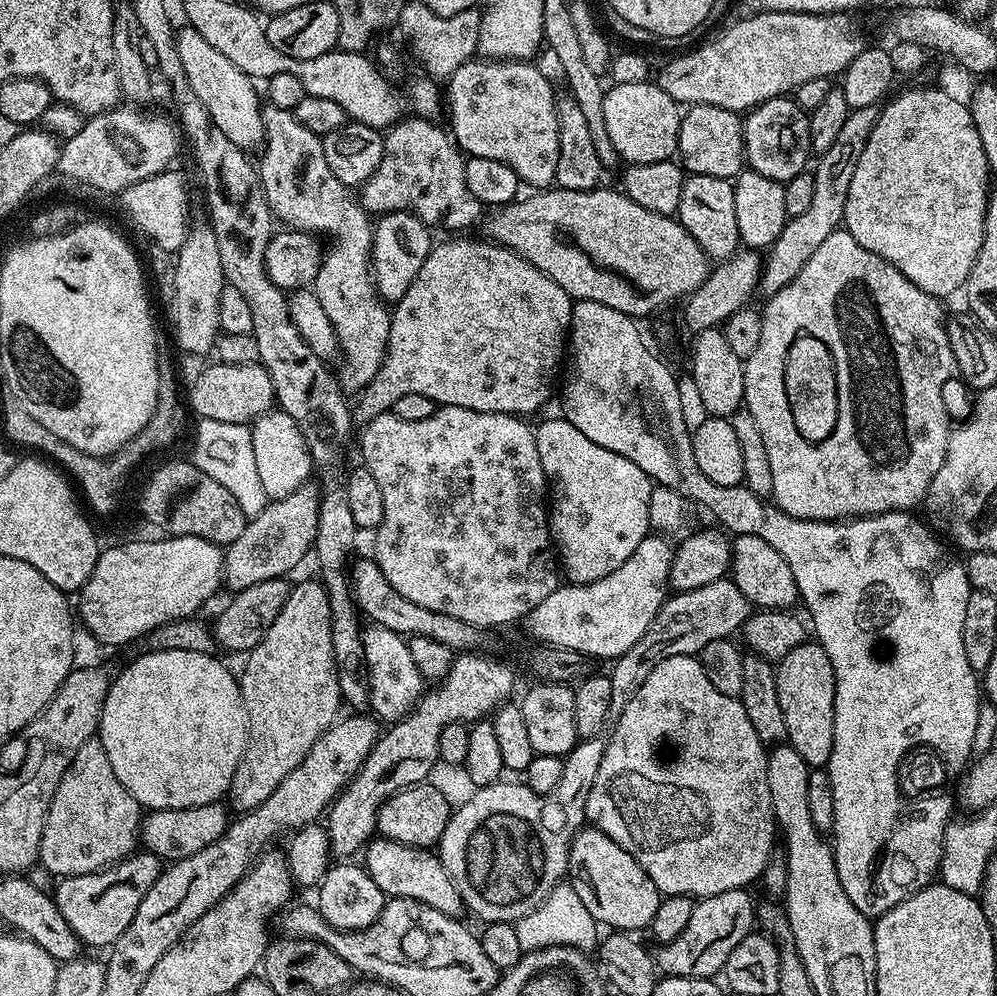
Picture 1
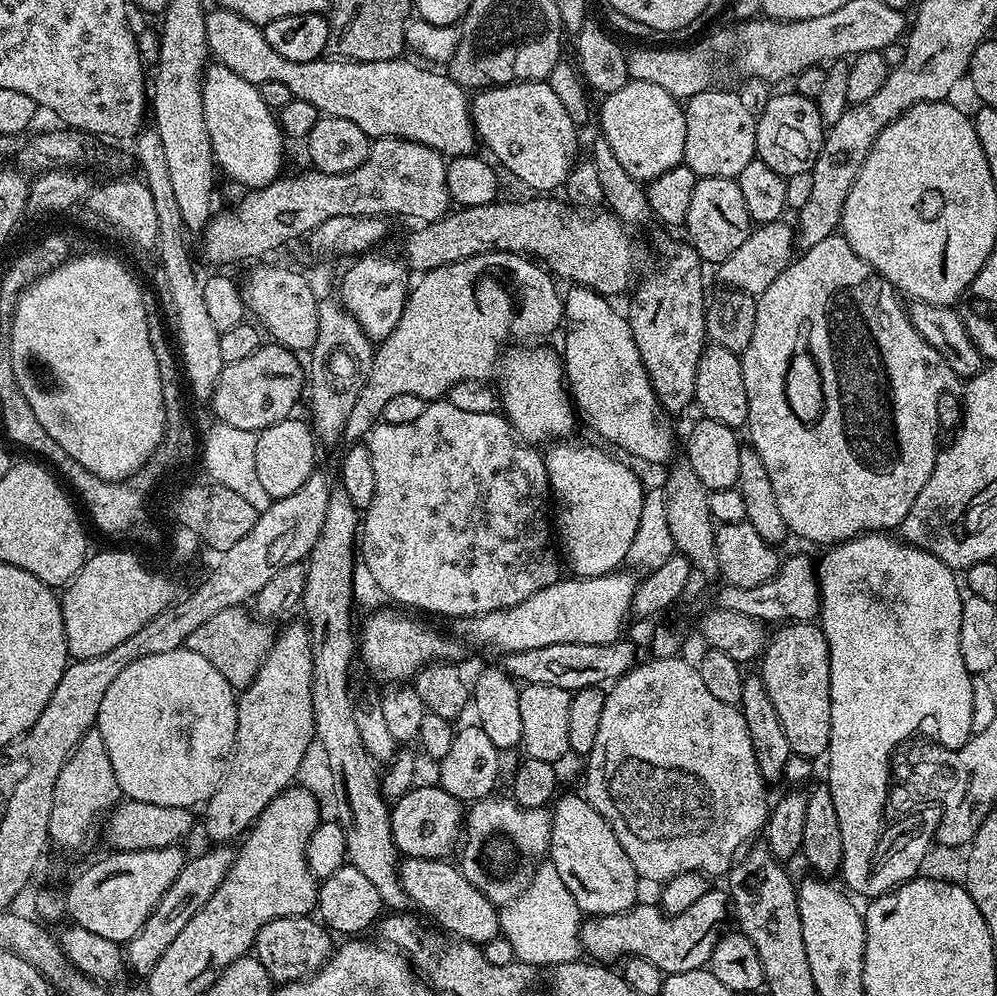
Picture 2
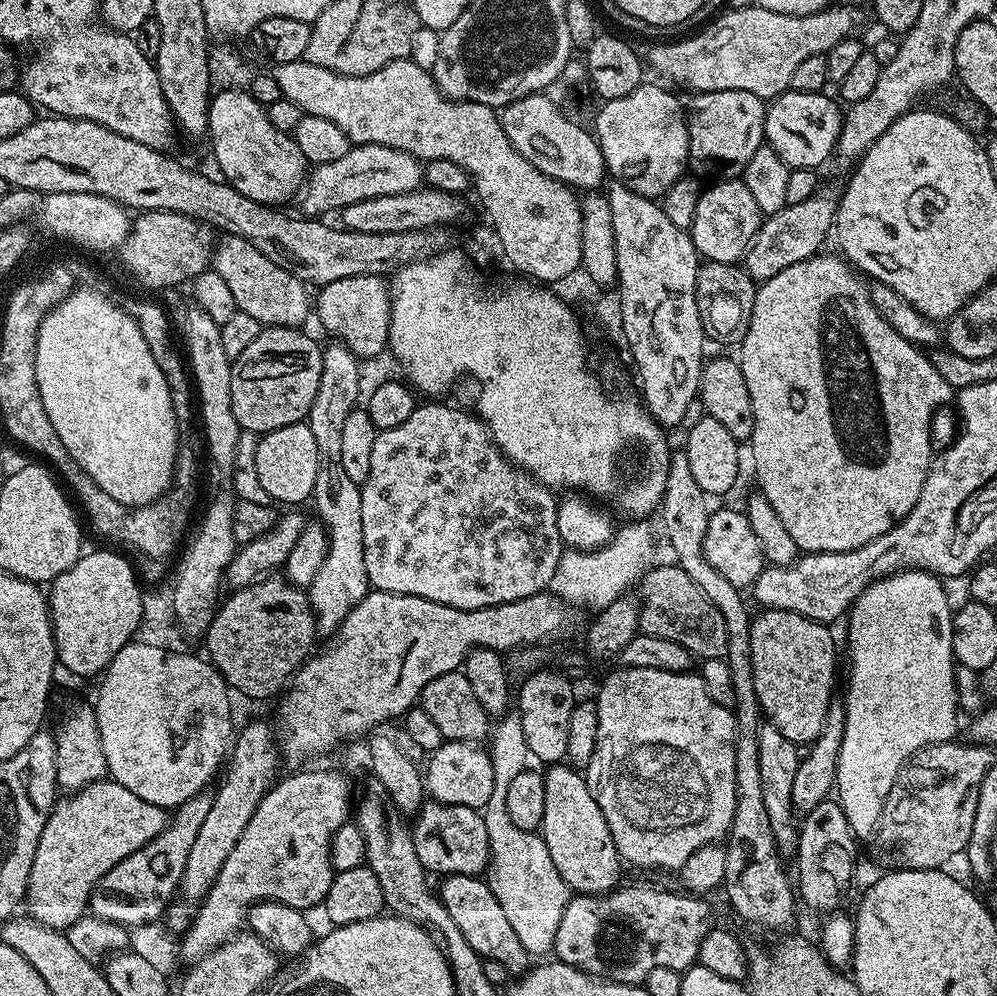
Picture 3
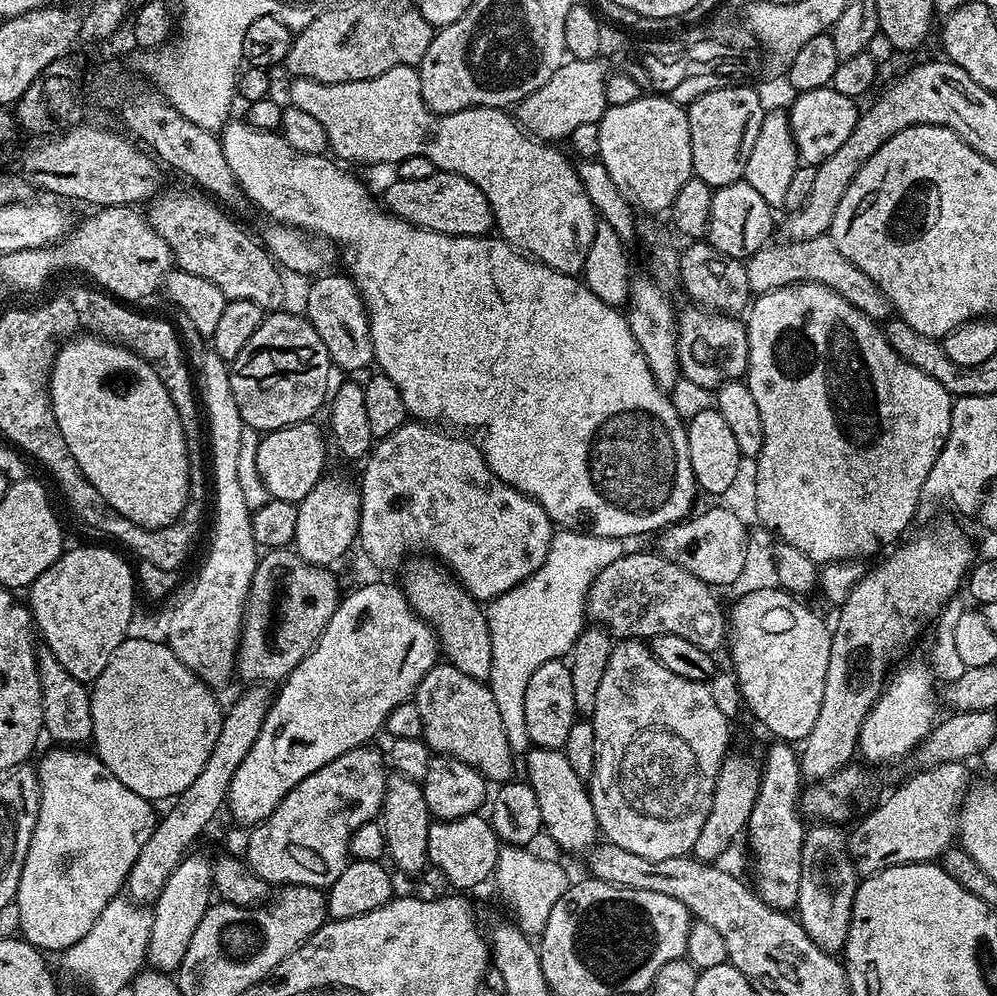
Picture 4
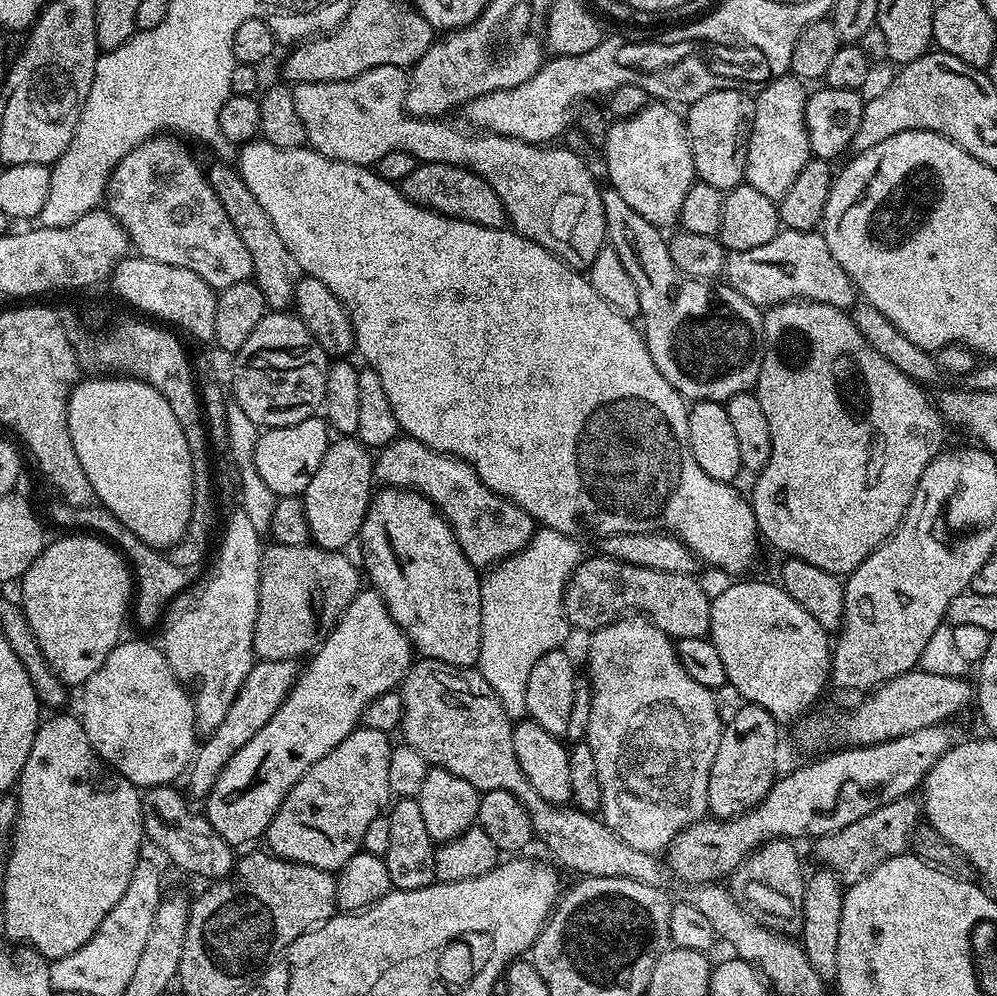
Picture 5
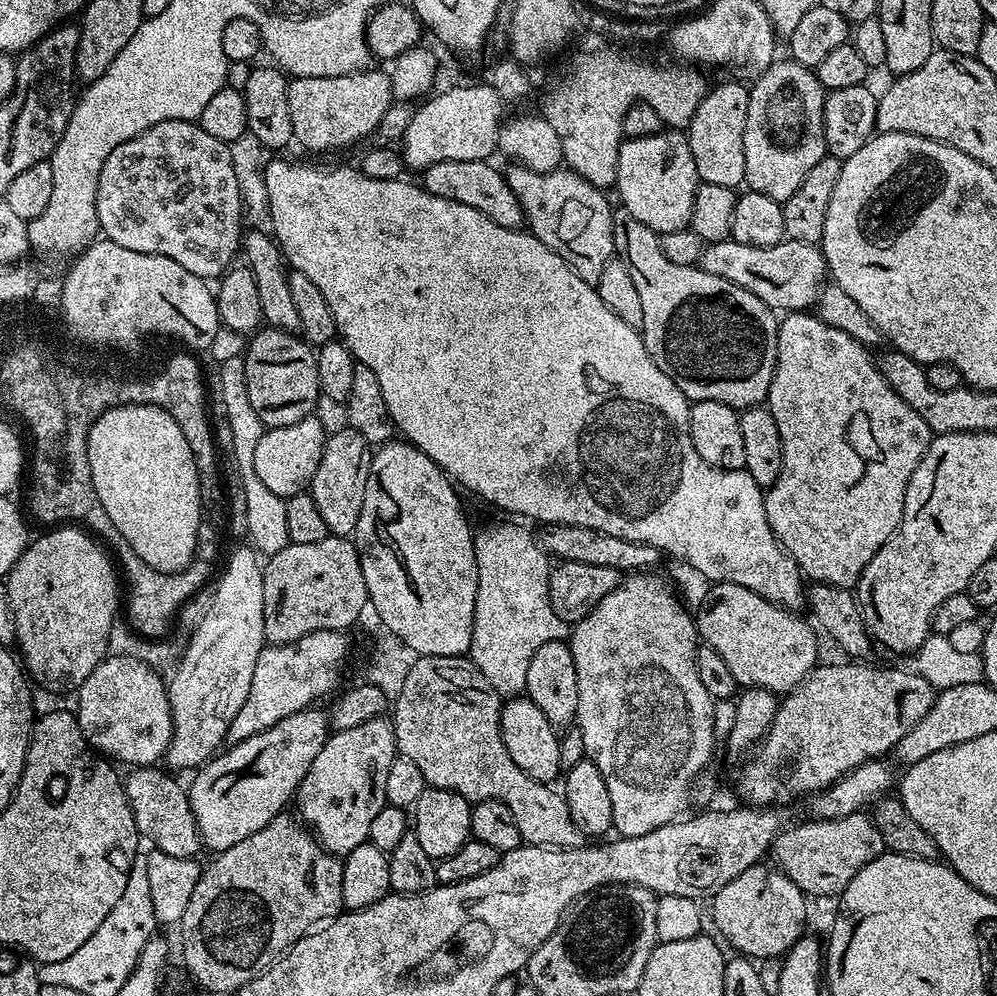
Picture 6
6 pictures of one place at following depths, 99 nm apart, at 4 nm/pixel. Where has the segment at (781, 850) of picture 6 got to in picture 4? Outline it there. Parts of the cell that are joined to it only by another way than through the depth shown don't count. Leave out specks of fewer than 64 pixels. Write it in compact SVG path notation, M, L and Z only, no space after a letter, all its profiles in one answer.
M946 762L945 764L930 764L921 767L921 772L908 776L873 812L868 812L860 821L855 821L856 829L846 836L848 854L852 857L857 873L861 877L872 876L876 872L886 870L899 864L926 864L936 862L943 857L944 852L953 843L957 835L956 818L960 801L969 787L968 772L963 763Z

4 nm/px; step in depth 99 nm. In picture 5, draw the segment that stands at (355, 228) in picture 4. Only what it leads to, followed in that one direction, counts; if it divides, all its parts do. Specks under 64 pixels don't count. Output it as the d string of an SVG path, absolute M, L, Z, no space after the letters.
M257 138L243 145L239 149L239 152L239 174L246 182L246 186L250 186L250 194L254 194L254 198L258 198L258 203L261 204L262 210L266 210L266 214L270 214L270 222L274 222L274 227L277 228L282 242L286 242L286 250L290 250L293 265L303 275L318 278L318 282L326 282L326 286L330 286L332 293L344 303L344 309L348 311L348 317L354 326L354 334L356 335L355 351L357 353L361 352L364 355L363 363L376 371L378 378L382 378L382 386L386 390L386 398L390 398L390 410L394 410L394 418L398 418L398 426L405 437L422 442L426 446L430 446L439 452L457 456L459 460L466 461L478 474L480 481L486 486L490 486L490 490L494 490L494 494L498 494L502 498L514 502L522 510L526 510L526 514L530 514L537 525L549 528L550 530L558 530L562 534L573 538L584 538L587 532L592 536L596 536L595 538L603 538L606 536L617 536L623 532L659 532L667 529L667 531L678 537L696 555L697 561L704 563L705 560L706 563L713 564L714 567L721 568L724 572L740 572L736 574L747 573L744 571L756 560L756 540L758 541L756 519L754 518L754 510L752 509L749 497L745 493L743 496L736 489L736 486L732 484L723 484L714 478L710 478L702 470L702 466L698 466L698 462L694 462L694 454L688 445L689 405L686 403L684 397L681 396L680 392L674 390L674 386L670 386L670 382L666 382L666 378L662 378L658 366L654 366L654 358L650 358L650 350L648 349L647 342L644 341L641 329L633 321L622 318L622 314L618 314L610 306L606 306L606 302L602 302L602 298L598 298L598 294L594 294L594 286L590 286L587 275L581 274L577 269L565 264L563 260L559 260L550 250L546 250L532 240L526 239L525 236L521 236L519 232L513 230L511 227L487 228L486 226L478 226L469 220L459 220L453 216L444 216L441 212L435 212L429 208L418 206L404 197L400 193L397 185L392 184L388 180L384 180L371 167L363 164L338 162L334 158L326 158L322 154L315 152L311 146L305 146L303 148L279 148L273 144L269 144L263 138Z

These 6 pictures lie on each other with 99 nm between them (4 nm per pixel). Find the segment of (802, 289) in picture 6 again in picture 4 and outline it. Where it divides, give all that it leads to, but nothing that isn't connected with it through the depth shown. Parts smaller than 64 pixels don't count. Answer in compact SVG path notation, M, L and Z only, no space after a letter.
M831 235L776 243L759 248L753 256L748 257L744 265L748 286L753 293L769 292L791 284L825 284L830 290L842 294L842 298L846 298L850 306L862 310L862 314L866 314L871 320L883 322L893 315L891 302L886 294L882 294L874 278L870 278L870 274L862 274L862 270L858 270L858 266L854 266L854 262L850 262L850 258L842 254L842 250L834 246Z

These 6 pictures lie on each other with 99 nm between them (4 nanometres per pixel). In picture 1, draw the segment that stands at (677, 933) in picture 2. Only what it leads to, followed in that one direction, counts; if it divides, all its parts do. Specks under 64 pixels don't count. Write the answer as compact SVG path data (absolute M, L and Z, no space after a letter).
M743 888L726 890L726 894L714 894L697 899L692 906L690 922L686 930L655 953L656 967L664 976L689 976L690 978L716 978L723 973L726 958L730 958L734 946L742 942L754 928L754 903Z

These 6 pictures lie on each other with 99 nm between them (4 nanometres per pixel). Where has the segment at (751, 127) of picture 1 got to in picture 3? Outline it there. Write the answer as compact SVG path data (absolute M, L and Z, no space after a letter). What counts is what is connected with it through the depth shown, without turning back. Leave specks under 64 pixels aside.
M791 90L777 96L767 105L764 113L764 139L767 147L773 148L786 162L789 168L819 169L819 164L824 164L836 150L836 143L840 137L840 127L844 121L842 108L835 99L834 101L824 92L793 92Z

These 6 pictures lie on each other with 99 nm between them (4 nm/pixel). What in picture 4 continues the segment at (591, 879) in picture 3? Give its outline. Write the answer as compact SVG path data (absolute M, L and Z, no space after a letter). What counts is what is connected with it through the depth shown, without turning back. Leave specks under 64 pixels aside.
M532 746L523 760L524 768L528 771L526 782L534 790L534 798L538 798L538 810L542 810L543 831L546 836L548 832L549 838L564 852L585 853L598 838L589 785L578 778L578 774L574 774L570 762L566 762L564 753L559 748Z

